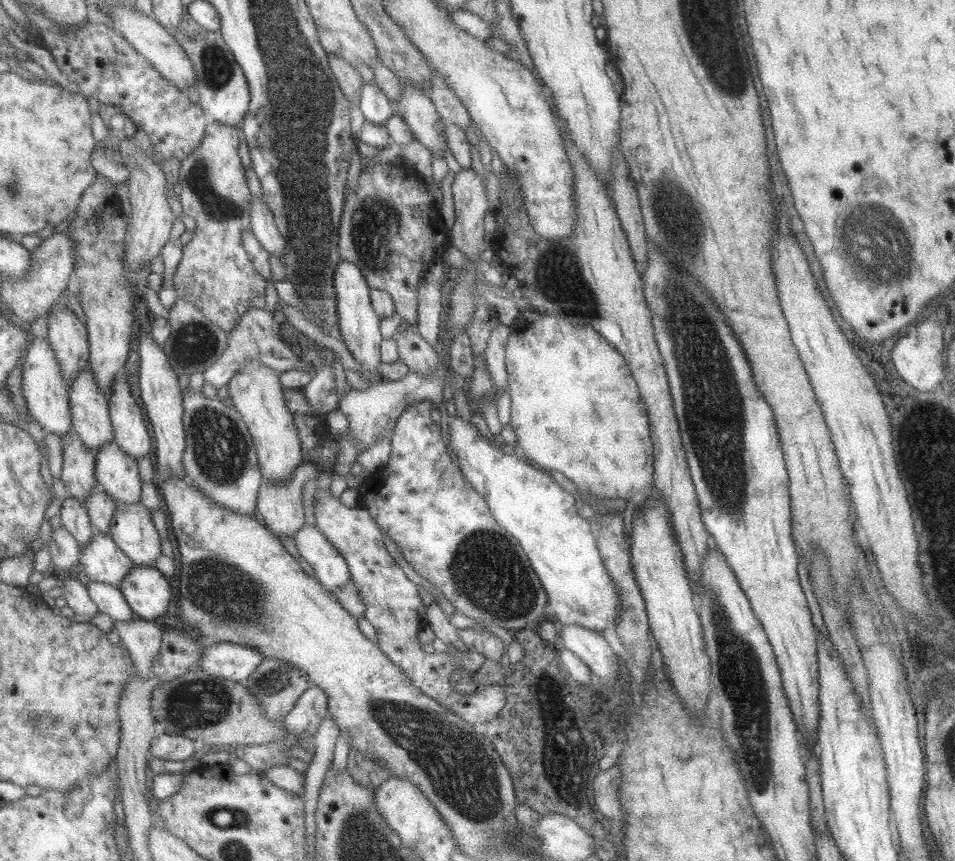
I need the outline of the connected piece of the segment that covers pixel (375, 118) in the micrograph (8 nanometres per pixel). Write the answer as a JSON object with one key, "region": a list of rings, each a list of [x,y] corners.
{"region":[[[377,83],[364,85],[359,107],[365,120],[385,127],[397,111],[391,104],[388,94]]]}

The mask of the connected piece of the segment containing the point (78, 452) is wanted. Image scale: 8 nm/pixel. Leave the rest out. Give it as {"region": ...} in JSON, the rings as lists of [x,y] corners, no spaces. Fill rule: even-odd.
{"region":[[[71,430],[62,438],[64,471],[62,481],[71,496],[86,502],[92,490],[99,486],[96,474],[97,452]]]}

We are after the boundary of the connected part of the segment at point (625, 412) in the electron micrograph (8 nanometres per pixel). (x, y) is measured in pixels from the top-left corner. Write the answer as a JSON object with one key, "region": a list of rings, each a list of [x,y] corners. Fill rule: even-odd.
{"region":[[[531,308],[522,312],[514,322],[511,322],[513,332],[506,350],[507,371],[510,380],[511,396],[511,420],[518,436],[518,450],[524,453],[528,460],[539,468],[549,471],[561,472],[567,478],[571,478],[579,490],[587,492],[598,501],[607,503],[610,498],[624,498],[626,501],[636,499],[650,488],[651,476],[654,476],[653,469],[653,440],[650,438],[649,418],[646,414],[646,405],[642,401],[642,395],[638,385],[631,376],[630,368],[627,367],[626,359],[622,354],[611,346],[592,326],[579,326],[569,322],[567,318],[555,315],[541,314]]]}

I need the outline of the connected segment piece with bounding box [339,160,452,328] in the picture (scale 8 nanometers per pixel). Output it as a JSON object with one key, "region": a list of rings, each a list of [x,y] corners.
{"region":[[[391,161],[375,164],[359,175],[355,193],[346,199],[340,228],[339,255],[343,261],[353,262],[363,271],[372,288],[389,293],[397,306],[397,315],[412,328],[417,328],[419,318],[419,284],[427,268],[444,257],[452,244],[449,228],[434,205],[429,187],[411,163]]]}

